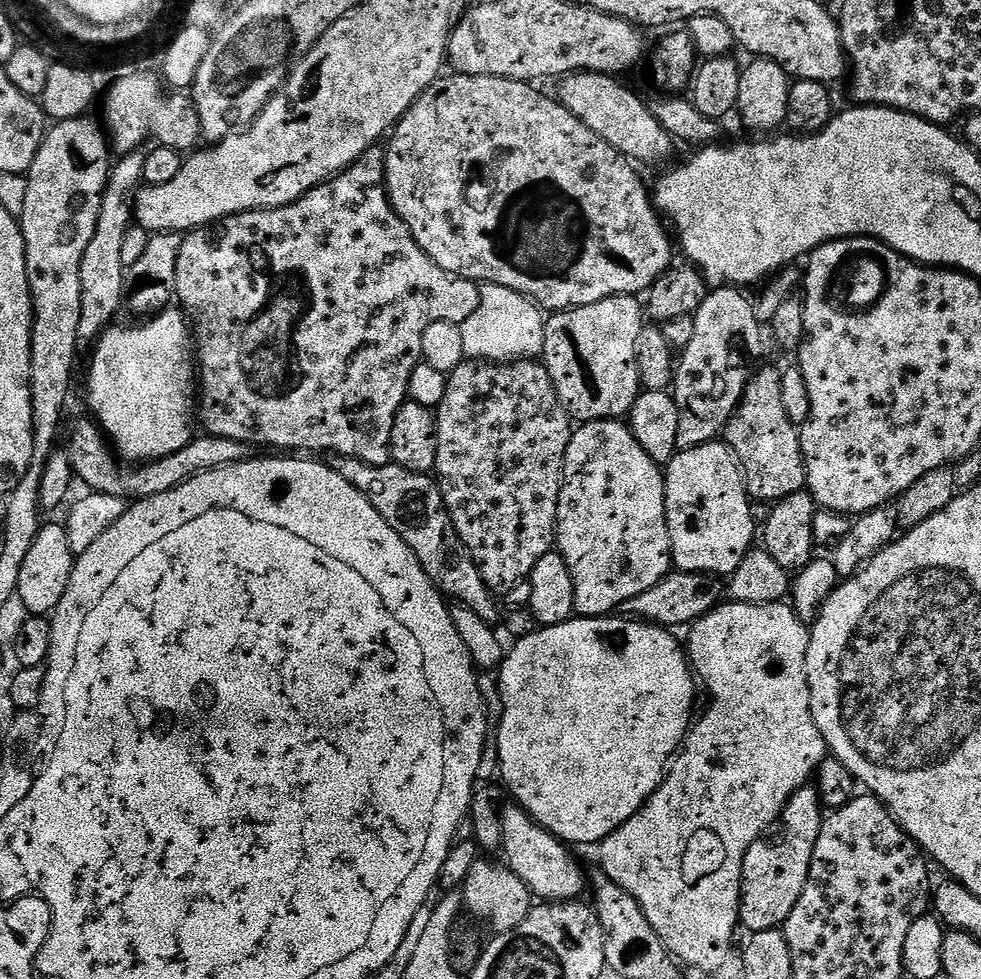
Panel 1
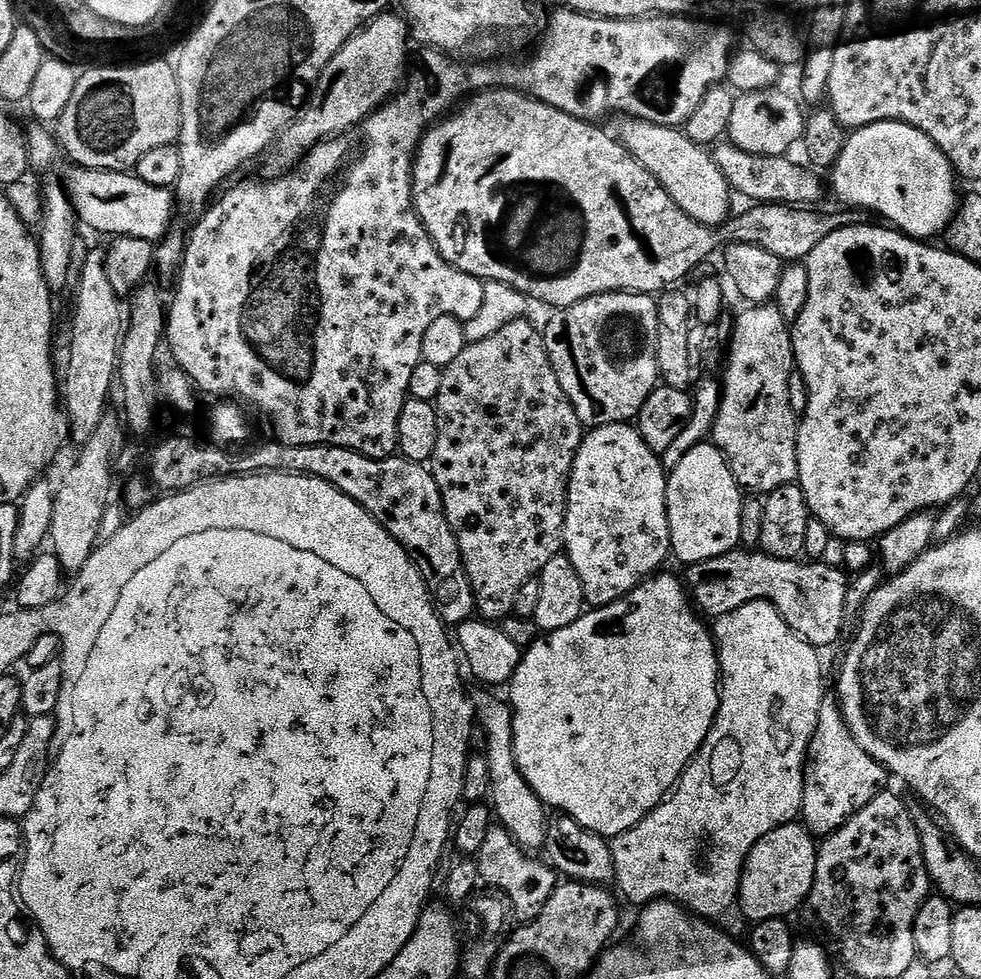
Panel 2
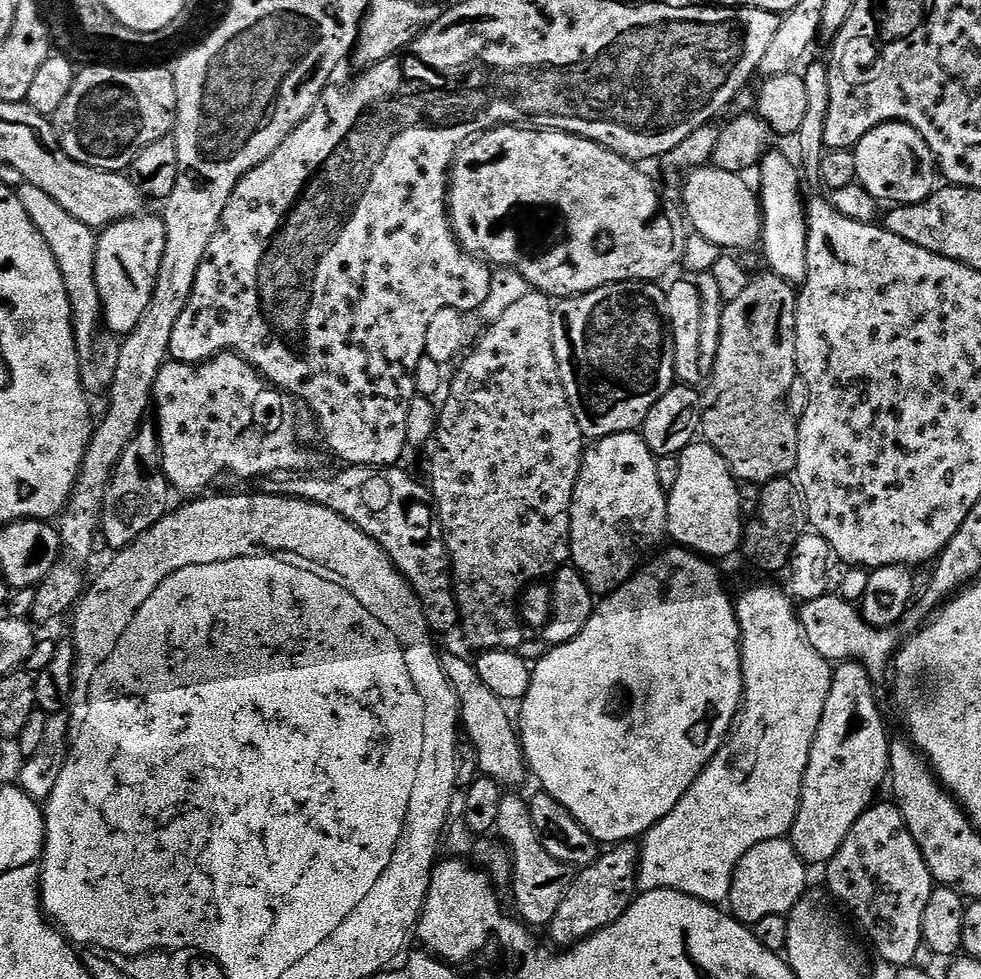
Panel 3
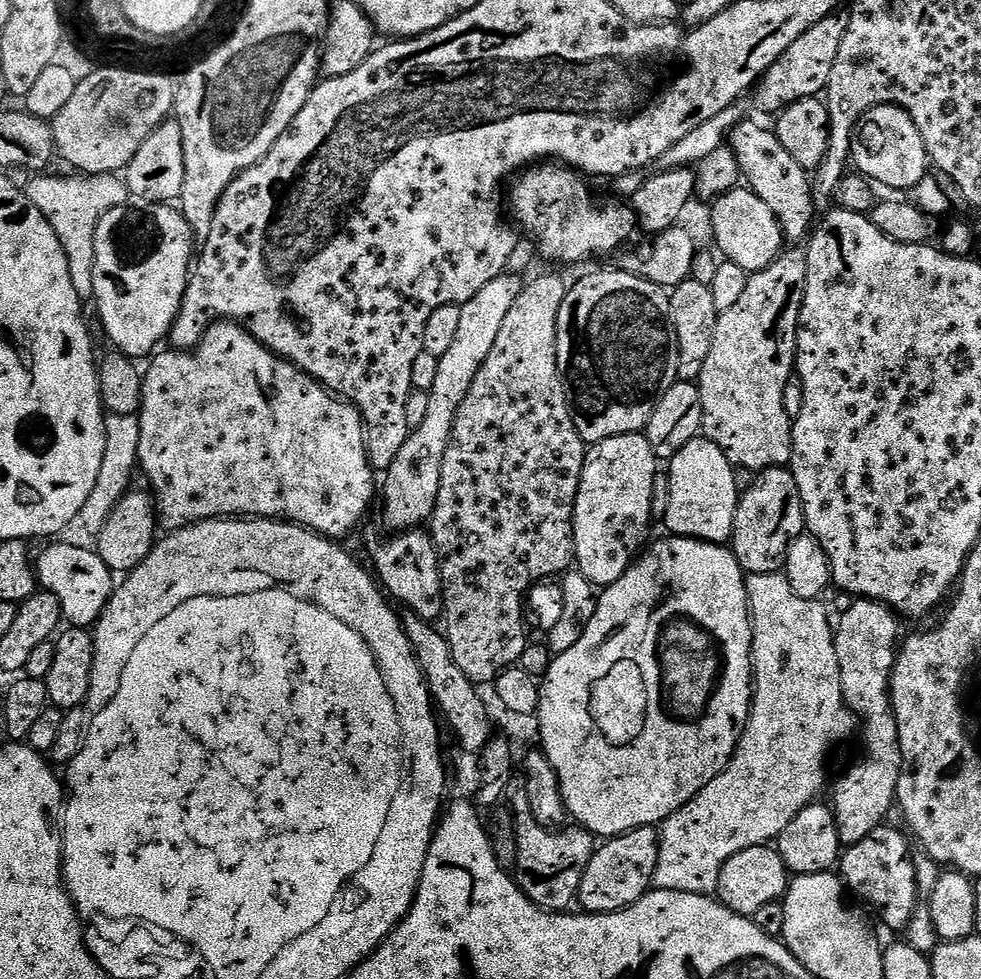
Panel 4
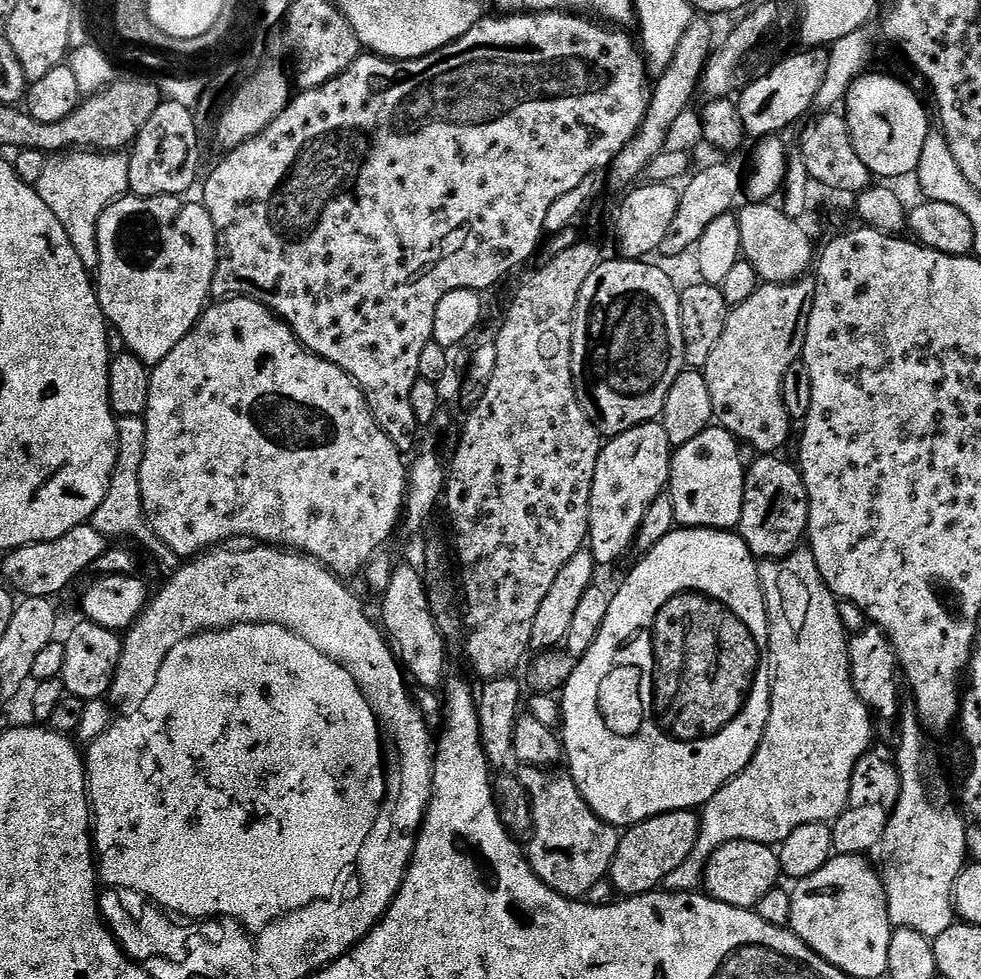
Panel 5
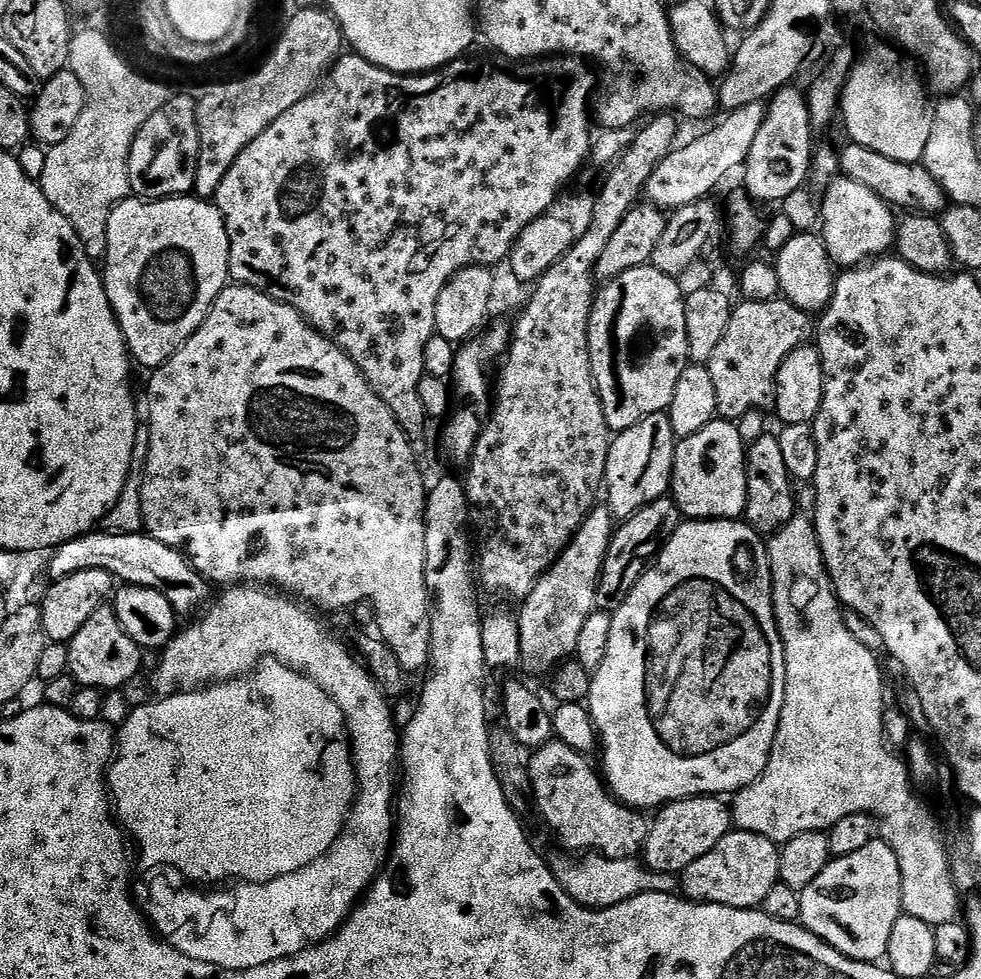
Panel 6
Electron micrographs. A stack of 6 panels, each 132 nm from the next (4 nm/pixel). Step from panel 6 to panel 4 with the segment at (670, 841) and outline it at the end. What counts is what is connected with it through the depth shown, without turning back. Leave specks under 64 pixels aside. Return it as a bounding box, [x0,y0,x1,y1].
[578,827,658,913]

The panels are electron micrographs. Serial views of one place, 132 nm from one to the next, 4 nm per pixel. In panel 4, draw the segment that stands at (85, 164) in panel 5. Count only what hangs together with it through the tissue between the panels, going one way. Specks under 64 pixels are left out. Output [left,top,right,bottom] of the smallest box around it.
[30,175,126,301]

